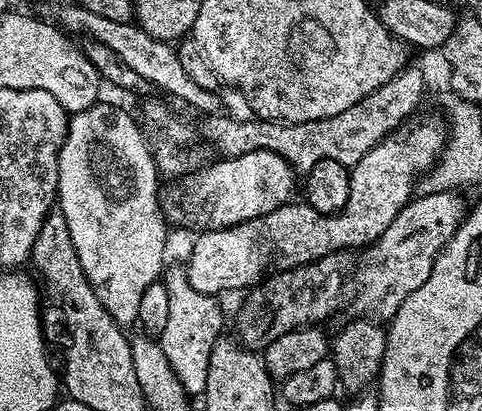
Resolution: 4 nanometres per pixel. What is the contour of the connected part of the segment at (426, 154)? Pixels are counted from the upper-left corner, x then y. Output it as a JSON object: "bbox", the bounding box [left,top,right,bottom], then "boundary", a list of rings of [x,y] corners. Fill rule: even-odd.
{"bbox":[187,121,447,297],"boundary":[[[421,121],[412,125],[402,133],[390,133],[351,167],[351,195],[341,212],[320,213],[308,203],[290,203],[229,229],[198,232],[187,264],[191,287],[208,297],[217,297],[224,289],[256,286],[270,272],[273,257],[281,264],[278,266],[296,269],[332,253],[361,251],[372,245],[391,227],[407,202],[413,200],[413,180],[428,174],[445,151],[447,129],[442,122],[440,125],[437,121]]]}

